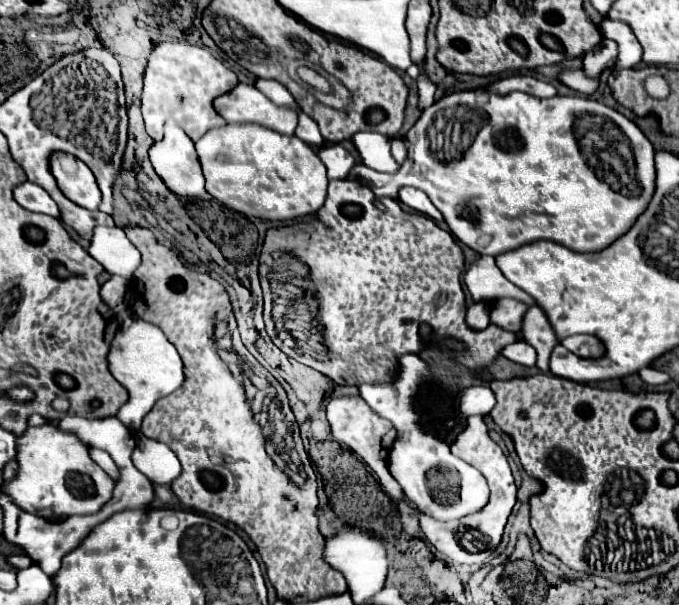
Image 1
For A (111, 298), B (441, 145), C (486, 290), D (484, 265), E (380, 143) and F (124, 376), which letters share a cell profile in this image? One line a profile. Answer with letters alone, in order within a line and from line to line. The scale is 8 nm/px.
A
B
C D
E
F

